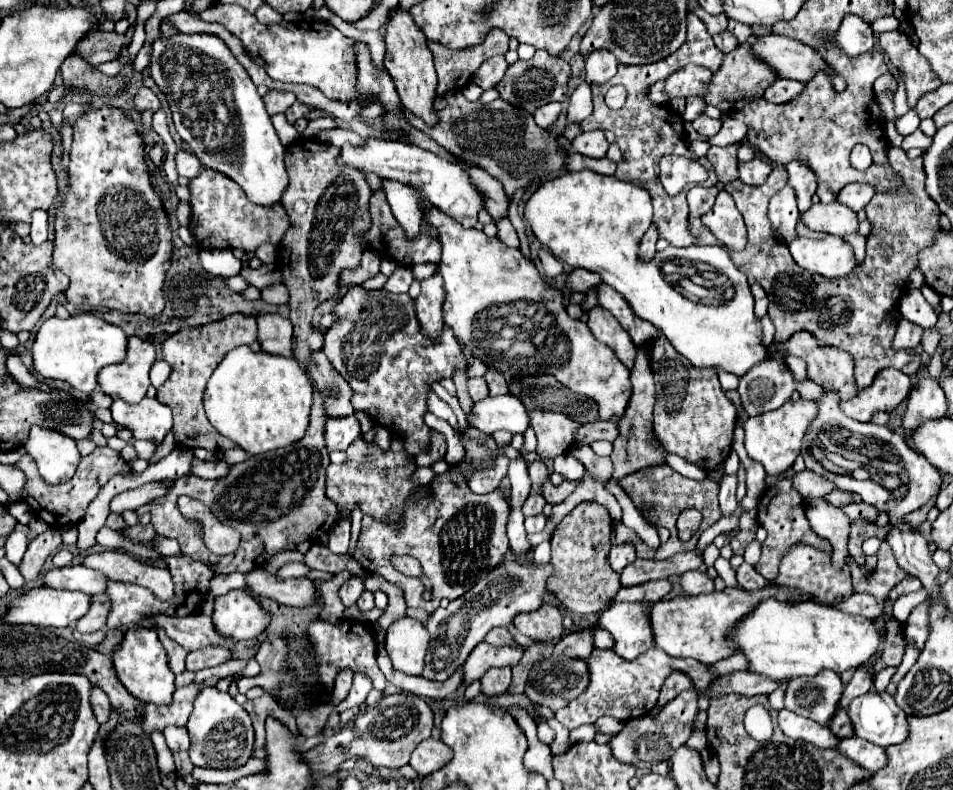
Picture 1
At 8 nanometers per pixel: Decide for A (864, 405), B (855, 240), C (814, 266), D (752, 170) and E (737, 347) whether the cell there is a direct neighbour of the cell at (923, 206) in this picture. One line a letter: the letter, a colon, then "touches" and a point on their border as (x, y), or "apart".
A: touches (882, 369)
B: touches (864, 251)
C: touches (814, 273)
D: touches (760, 183)
E: touches (739, 269)

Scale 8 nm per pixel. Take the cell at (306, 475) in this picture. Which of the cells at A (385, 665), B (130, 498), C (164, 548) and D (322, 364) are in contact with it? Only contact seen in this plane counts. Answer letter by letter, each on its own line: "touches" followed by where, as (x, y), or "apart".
A: apart
B: touches (158, 497)
C: touches (177, 543)
D: touches (322, 402)

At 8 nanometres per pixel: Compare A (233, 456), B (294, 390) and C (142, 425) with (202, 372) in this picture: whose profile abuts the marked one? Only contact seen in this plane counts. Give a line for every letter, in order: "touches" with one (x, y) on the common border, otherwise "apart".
A: touches (228, 449)
B: touches (205, 390)
C: touches (168, 408)

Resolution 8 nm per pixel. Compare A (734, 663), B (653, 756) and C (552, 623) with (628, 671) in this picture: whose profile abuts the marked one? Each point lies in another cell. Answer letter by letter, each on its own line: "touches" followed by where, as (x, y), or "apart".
A: touches (712, 672)
B: touches (638, 717)
C: apart

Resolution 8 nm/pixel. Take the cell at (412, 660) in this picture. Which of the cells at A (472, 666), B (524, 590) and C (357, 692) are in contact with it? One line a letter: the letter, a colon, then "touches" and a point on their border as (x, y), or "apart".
A: apart
B: touches (427, 649)
C: apart

